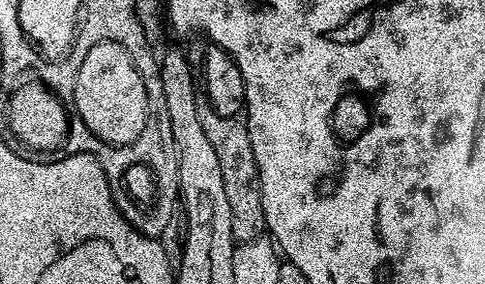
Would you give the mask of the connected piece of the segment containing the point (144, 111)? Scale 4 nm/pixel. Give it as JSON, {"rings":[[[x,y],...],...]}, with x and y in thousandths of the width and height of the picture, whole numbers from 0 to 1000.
{"rings":[[[208,141],[192,158],[175,194],[167,236],[159,250],[153,303],[148,373],[155,370],[157,408],[173,440],[214,507],[247,514],[272,507],[301,433],[305,405],[301,303],[295,299],[293,264],[278,243],[276,215],[268,190],[254,173],[254,158],[233,141]]]}

